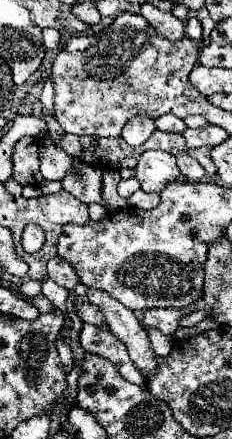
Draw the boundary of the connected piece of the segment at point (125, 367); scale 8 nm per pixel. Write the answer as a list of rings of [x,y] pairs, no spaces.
[[[86,323],[80,331],[80,345],[88,353],[108,359],[120,371],[120,375],[130,383],[138,383],[140,387],[146,387],[146,381],[132,365],[126,347],[120,343],[120,339],[112,337],[112,331],[108,327],[92,327]]]

